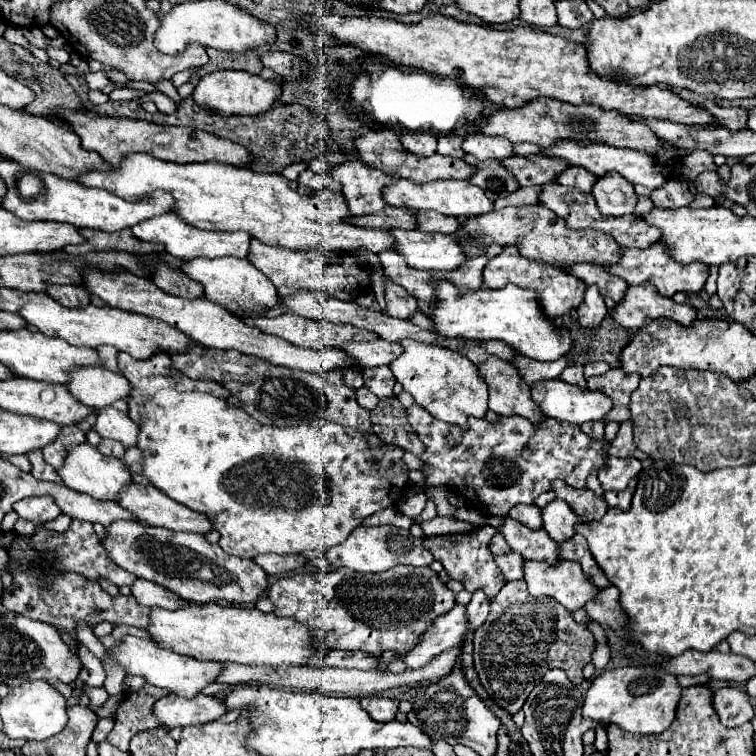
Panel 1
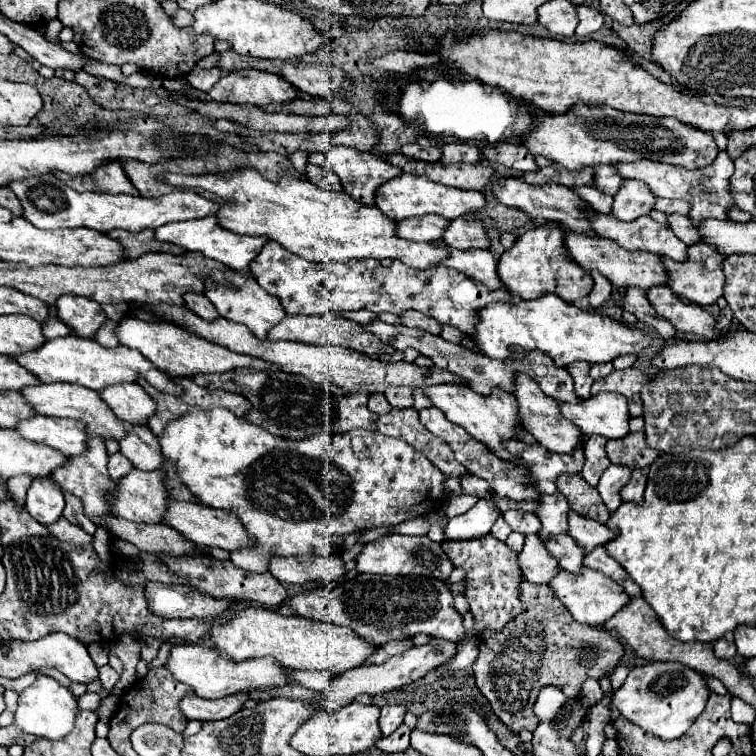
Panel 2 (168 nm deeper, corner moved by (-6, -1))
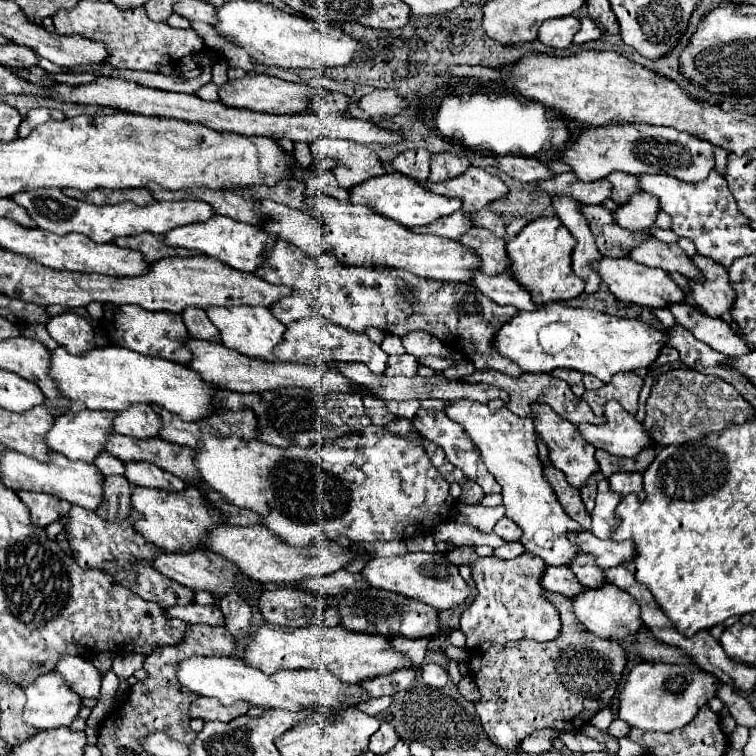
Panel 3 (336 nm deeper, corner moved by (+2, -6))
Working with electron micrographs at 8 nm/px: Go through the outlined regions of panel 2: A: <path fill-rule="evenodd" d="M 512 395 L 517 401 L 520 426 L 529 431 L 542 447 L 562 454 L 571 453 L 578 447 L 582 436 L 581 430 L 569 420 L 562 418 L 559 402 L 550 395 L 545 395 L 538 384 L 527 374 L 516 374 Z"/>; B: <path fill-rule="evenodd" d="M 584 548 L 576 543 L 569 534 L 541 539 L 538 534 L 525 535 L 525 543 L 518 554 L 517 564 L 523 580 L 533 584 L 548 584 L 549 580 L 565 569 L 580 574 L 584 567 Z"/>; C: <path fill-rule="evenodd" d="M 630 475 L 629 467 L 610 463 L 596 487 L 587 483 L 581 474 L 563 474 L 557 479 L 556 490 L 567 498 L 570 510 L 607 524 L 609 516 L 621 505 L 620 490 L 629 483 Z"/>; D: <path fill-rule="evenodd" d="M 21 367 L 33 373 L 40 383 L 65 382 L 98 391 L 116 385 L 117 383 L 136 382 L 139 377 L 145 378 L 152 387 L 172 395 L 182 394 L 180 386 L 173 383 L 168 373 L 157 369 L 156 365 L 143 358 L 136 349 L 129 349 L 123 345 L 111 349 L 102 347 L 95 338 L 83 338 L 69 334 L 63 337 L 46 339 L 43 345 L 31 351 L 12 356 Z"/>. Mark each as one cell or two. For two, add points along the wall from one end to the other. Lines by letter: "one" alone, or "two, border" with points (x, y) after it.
A: one
B: two, border (542, 540), (541, 544), (557, 561), (560, 568)
C: two, border (596, 487), (595, 489), (601, 501), (611, 514)
D: one

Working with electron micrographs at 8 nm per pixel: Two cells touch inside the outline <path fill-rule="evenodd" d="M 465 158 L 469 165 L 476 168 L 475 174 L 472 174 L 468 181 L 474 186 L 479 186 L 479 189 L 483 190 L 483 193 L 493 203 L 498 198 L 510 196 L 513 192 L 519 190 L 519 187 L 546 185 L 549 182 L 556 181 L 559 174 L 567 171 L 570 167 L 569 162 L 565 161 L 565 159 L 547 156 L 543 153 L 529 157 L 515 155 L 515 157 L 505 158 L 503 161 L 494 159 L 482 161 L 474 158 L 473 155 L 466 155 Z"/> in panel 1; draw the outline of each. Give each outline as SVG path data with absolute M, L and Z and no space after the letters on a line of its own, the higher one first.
M543 153L529 157L515 155L505 158L502 164L515 175L520 187L549 184L570 167L565 159Z
M466 155L465 158L469 165L476 168L475 174L472 174L468 181L474 186L479 186L491 202L494 203L498 198L506 198L519 190L518 179L503 166L502 161L477 160L473 155Z

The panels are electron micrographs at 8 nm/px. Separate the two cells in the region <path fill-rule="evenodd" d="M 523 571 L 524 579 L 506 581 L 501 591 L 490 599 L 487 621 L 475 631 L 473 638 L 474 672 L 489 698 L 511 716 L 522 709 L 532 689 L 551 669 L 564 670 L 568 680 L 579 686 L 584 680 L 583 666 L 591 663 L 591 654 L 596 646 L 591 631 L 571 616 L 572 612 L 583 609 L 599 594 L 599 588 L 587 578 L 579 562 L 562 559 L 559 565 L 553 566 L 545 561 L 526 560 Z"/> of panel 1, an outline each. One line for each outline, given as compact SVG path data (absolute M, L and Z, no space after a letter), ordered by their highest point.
M562 559L559 565L553 566L545 561L526 560L523 571L531 596L549 597L552 601L559 602L559 605L563 605L564 609L571 613L583 609L599 594L599 588L591 582L590 578L587 578L579 562Z
M525 579L506 581L501 591L490 599L490 609L487 621L482 628L478 628L473 638L474 672L483 688L487 690L489 698L506 710L511 716L522 709L536 684L540 684L543 676L551 669L561 669L575 686L584 680L583 666L591 663L591 654L595 650L596 640L586 626L578 624L571 616L571 612L564 609L559 602L549 597L533 597L529 592Z

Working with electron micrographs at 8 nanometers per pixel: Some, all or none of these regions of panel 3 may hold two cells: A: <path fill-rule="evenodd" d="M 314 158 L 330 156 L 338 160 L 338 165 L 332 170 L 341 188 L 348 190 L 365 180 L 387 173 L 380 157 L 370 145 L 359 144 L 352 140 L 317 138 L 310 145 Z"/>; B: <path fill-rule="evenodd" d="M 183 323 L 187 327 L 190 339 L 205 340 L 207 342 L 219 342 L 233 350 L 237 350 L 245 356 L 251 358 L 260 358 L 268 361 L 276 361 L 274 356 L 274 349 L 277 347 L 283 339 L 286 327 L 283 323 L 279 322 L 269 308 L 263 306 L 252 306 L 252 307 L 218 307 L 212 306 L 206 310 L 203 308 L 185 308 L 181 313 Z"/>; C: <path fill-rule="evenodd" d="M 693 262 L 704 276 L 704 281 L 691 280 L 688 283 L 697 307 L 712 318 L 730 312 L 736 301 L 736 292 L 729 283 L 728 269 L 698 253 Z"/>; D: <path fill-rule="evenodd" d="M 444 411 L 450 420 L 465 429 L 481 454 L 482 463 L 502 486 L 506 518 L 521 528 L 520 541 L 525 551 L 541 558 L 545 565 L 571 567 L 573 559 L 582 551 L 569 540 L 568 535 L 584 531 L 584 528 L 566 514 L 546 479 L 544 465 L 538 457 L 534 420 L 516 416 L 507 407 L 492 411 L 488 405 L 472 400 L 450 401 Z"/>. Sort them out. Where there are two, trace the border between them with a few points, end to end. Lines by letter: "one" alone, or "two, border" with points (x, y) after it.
A: one
B: two, border (206, 310), (205, 313), (218, 330), (222, 342)
C: one
D: one

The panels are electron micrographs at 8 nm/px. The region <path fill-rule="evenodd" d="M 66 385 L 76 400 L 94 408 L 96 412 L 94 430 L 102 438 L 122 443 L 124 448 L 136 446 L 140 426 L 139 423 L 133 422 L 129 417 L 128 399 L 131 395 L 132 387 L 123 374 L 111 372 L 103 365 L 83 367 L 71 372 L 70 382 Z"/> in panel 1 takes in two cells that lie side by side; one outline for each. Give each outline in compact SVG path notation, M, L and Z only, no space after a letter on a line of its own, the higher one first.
M103 365L74 370L66 385L76 400L93 407L95 412L118 400L128 401L132 391L123 374L111 372Z
M118 400L96 412L94 430L102 438L122 443L124 448L132 448L138 442L140 426L129 417L128 401Z

